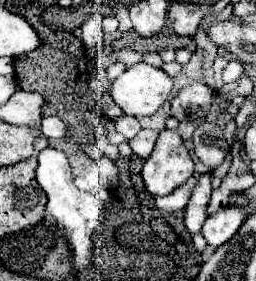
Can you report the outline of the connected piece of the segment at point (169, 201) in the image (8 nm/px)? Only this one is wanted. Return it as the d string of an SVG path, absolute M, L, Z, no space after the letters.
M193 176L189 179L192 179L192 182L182 184L174 192L170 192L166 196L156 196L156 208L164 210L164 212L178 212L178 210L183 210L186 204L188 204L194 185L197 183Z

